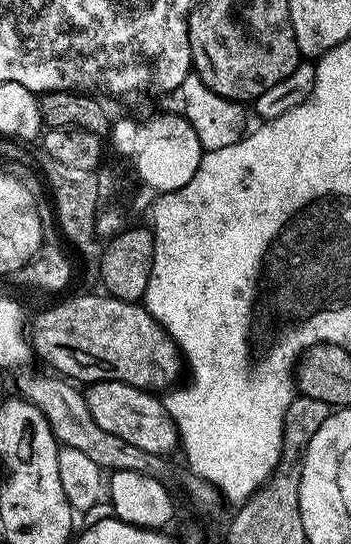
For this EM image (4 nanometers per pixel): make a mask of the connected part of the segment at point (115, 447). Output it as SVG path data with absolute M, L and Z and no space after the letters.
M23 370L23 372L19 376L19 392L18 395L30 402L33 406L37 406L37 410L41 410L41 414L45 414L45 418L49 422L49 426L53 430L53 434L55 435L56 440L59 441L60 445L64 448L76 448L77 450L82 450L86 456L91 459L92 462L97 462L97 466L104 470L110 470L111 472L115 471L123 471L123 470L131 470L131 471L141 471L141 472L148 472L159 474L162 473L161 470L163 468L163 463L165 463L164 457L161 456L154 456L153 454L149 454L145 450L140 450L138 446L132 446L129 442L125 442L125 438L117 438L117 434L109 434L109 430L101 430L101 426L97 426L97 422L93 422L93 414L89 414L89 410L87 409L87 397L84 395L82 391L79 392L74 383L70 379L67 378L60 378L58 375L50 374L51 376L38 376L35 372L25 372L29 370Z

